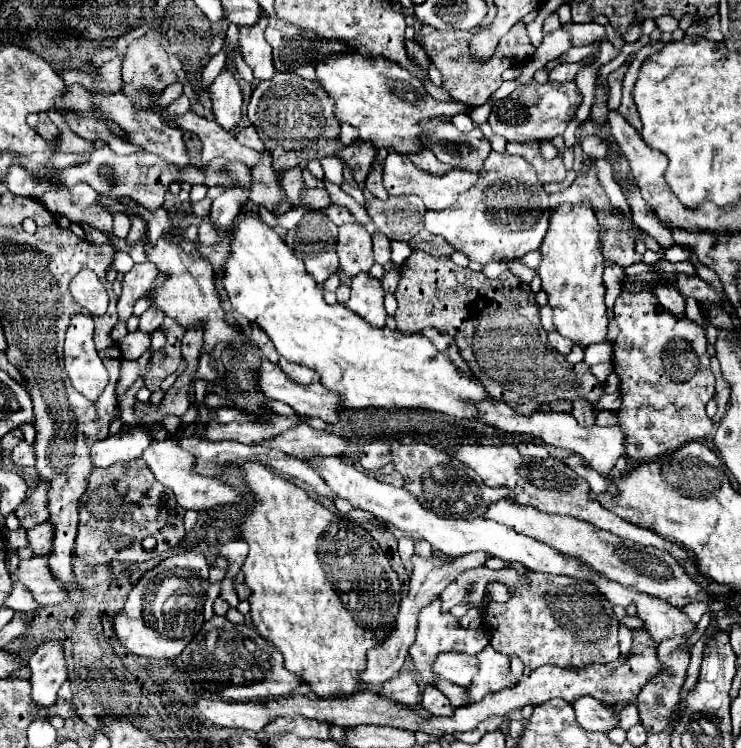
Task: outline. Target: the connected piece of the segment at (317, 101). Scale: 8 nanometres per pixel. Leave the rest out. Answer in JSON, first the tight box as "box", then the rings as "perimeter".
{"box":[247,72,345,180],"perimeter":[[[277,72],[271,80],[261,80],[247,106],[247,116],[273,154],[277,180],[281,180],[285,170],[311,158],[345,158],[345,146],[339,142],[339,124],[333,120],[333,100],[321,92],[319,84],[303,80],[293,72]]]}

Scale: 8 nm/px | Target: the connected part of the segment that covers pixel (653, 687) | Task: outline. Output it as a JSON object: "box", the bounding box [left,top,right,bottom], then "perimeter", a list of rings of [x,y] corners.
{"box":[637,636,691,732],"perimeter":[[[675,636],[675,638],[667,638],[657,646],[657,654],[661,656],[661,660],[665,660],[665,672],[661,676],[655,676],[653,680],[649,680],[649,684],[645,684],[645,688],[639,692],[637,696],[637,708],[643,720],[643,726],[649,732],[661,732],[673,718],[673,712],[679,704],[679,692],[681,686],[687,678],[687,666],[689,666],[689,658],[691,658],[691,650],[689,650],[689,636]]]}

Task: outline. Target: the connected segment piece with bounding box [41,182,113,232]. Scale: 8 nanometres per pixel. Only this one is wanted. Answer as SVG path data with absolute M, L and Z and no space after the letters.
M79 182L73 188L58 192L47 192L41 202L47 210L59 212L71 222L85 222L101 232L111 232L113 216L101 206L99 194L87 182Z

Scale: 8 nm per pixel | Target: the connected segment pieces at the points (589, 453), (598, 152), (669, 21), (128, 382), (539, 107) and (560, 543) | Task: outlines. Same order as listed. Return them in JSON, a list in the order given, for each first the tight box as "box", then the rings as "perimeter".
[{"box":[477,400,625,474],"perimeter":[[[481,400],[477,402],[477,420],[481,424],[487,424],[487,426],[493,426],[493,428],[499,428],[503,432],[515,432],[515,434],[531,434],[539,440],[543,440],[545,444],[551,444],[551,446],[561,446],[561,448],[567,448],[571,452],[577,452],[585,464],[593,470],[597,470],[599,474],[611,474],[615,462],[619,456],[625,454],[625,444],[623,444],[623,432],[621,428],[617,426],[611,426],[611,428],[601,428],[601,426],[589,426],[589,428],[583,428],[577,424],[577,420],[569,414],[569,412],[543,412],[543,410],[535,410],[531,414],[521,414],[517,412],[513,406],[509,406],[507,402],[503,400]]]},{"box":[580,136,607,158],"perimeter":[[[583,136],[580,138],[583,152],[590,158],[606,158],[607,149],[605,143],[597,136]]]},{"box":[654,15,679,33],"perimeter":[[[662,15],[654,20],[662,32],[666,33],[672,33],[679,25],[679,21],[670,15]]]},{"box":[117,360,139,402],"perimeter":[[[123,360],[121,364],[121,376],[117,380],[117,400],[121,402],[125,392],[135,384],[135,380],[139,378],[139,364],[137,360]]]},{"box":[489,82,581,142],"perimeter":[[[529,82],[517,86],[513,94],[495,104],[495,112],[489,116],[489,126],[495,134],[503,136],[507,142],[533,142],[561,136],[567,128],[567,122],[573,118],[581,104],[581,94],[575,82],[555,84],[555,82]]]},{"box":[485,500,709,608],"perimeter":[[[499,500],[489,504],[485,518],[509,526],[517,534],[533,536],[535,540],[539,540],[541,544],[547,544],[549,548],[561,552],[563,556],[579,560],[581,566],[593,570],[605,580],[613,580],[613,582],[619,582],[621,586],[635,588],[637,592],[657,596],[669,602],[671,606],[681,608],[683,604],[693,600],[709,600],[707,592],[685,574],[683,566],[669,552],[663,552],[655,546],[645,546],[633,540],[625,540],[617,534],[611,534],[607,530],[593,526],[591,522],[575,520],[569,516],[553,516],[553,514],[537,512],[535,508],[511,504],[509,500]]]}]

